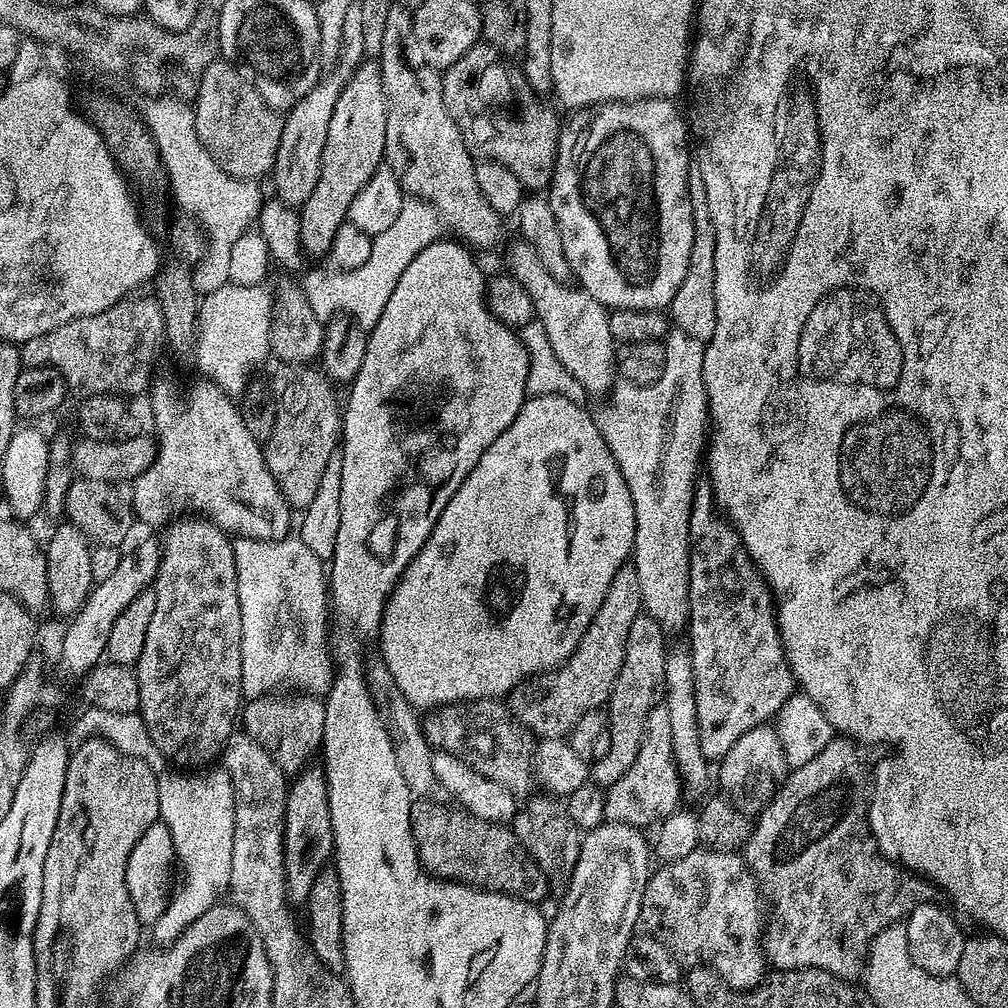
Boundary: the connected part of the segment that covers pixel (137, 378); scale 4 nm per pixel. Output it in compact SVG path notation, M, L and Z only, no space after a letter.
M129 294L98 314L74 318L46 334L38 334L38 338L30 338L19 345L21 365L59 370L80 398L107 392L125 397L142 395L153 383L152 371L160 351L165 351L166 341L159 302L155 295L140 295L144 294Z

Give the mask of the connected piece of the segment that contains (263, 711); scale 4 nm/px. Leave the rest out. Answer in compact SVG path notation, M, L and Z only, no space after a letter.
M265 694L249 699L242 708L243 731L265 748L286 774L299 774L309 767L311 760L308 759L321 751L325 726L324 700L318 696Z

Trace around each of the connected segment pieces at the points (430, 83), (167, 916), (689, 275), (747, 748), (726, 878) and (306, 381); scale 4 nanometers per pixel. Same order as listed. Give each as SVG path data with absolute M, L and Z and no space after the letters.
M392 2L386 17L381 52L378 57L380 77L386 94L387 167L398 178L405 193L432 205L441 221L457 232L455 235L469 249L496 248L504 236L505 221L478 190L476 164L464 145L462 134L446 110L442 98L441 73L422 58L414 38L413 9L403 2Z
M222 766L172 771L176 772L165 771L157 777L159 812L161 823L170 830L174 840L177 861L184 872L184 885L173 891L162 917L151 927L150 932L155 938L153 941L162 946L177 940L202 914L206 914L207 910L212 909L225 897L230 890L231 859L234 850L234 792L228 772Z
M692 166L688 170L688 197L694 218L694 246L690 246L690 266L686 266L686 278L682 278L682 286L678 286L678 294L674 294L670 305L670 320L679 331L690 334L690 338L698 338L702 342L714 338L716 329L716 303L714 302L714 222L710 218L710 206L706 202L706 186L704 174L699 167Z
M760 724L754 730L746 730L746 734L742 734L742 738L738 738L738 742L734 742L734 746L730 746L730 750L726 750L724 757L718 761L718 784L725 788L723 791L729 797L734 798L734 803L741 812L759 814L778 791L780 785L788 779L789 771L788 755L784 752L780 735L776 733L775 727Z
M700 846L686 858L659 866L642 894L643 931L666 945L681 966L712 968L731 988L758 987L766 975L766 901L743 855Z
M282 363L275 367L270 387L276 401L276 417L274 434L263 445L264 461L288 507L303 510L310 506L318 490L326 462L337 455L342 440L342 400L336 397L333 381L319 367Z

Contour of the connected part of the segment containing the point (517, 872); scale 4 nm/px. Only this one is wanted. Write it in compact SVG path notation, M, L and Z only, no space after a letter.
M416 798L410 806L410 826L420 866L429 876L463 882L485 892L504 892L507 896L517 896L520 900L528 900L534 905L539 905L540 899L546 894L549 895L550 885L546 874L542 874L532 855L521 846L507 823L495 824L483 820L448 802Z

